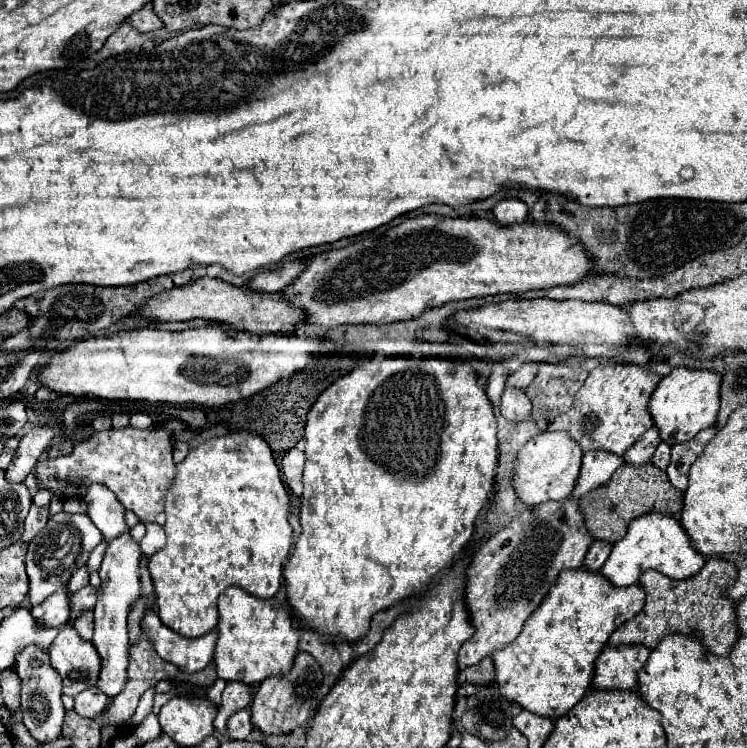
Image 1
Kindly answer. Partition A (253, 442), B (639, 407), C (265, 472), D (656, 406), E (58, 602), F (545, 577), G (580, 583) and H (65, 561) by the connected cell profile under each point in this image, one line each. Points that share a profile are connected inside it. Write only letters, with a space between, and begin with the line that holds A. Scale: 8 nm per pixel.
A C
B
D
E
F
G
H

